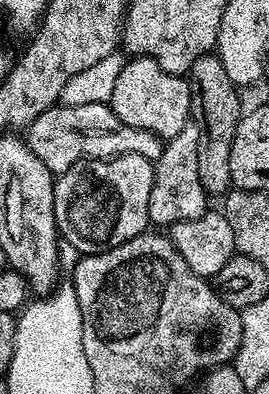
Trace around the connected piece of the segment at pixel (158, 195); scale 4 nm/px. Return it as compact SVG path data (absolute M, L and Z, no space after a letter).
M189 123L178 131L178 135L164 141L164 150L152 170L152 186L150 187L150 207L148 220L156 227L171 227L186 219L198 219L209 212L209 194L204 192L202 179L198 179L198 143L200 142L200 126Z

